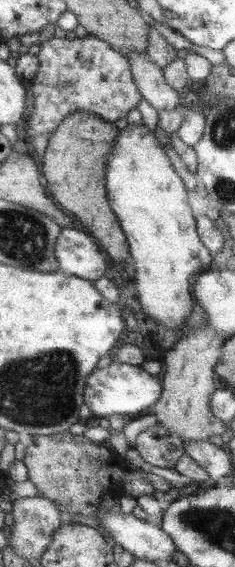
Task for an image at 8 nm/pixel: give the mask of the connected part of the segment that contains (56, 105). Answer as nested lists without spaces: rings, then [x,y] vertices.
[[[89,34],[74,40],[53,36],[42,43],[37,55],[40,67],[30,86],[34,93],[34,112],[25,126],[29,136],[52,136],[69,115],[78,111],[87,111],[103,121],[122,125],[142,99],[134,81],[138,74],[133,72],[130,59],[102,39]]]

